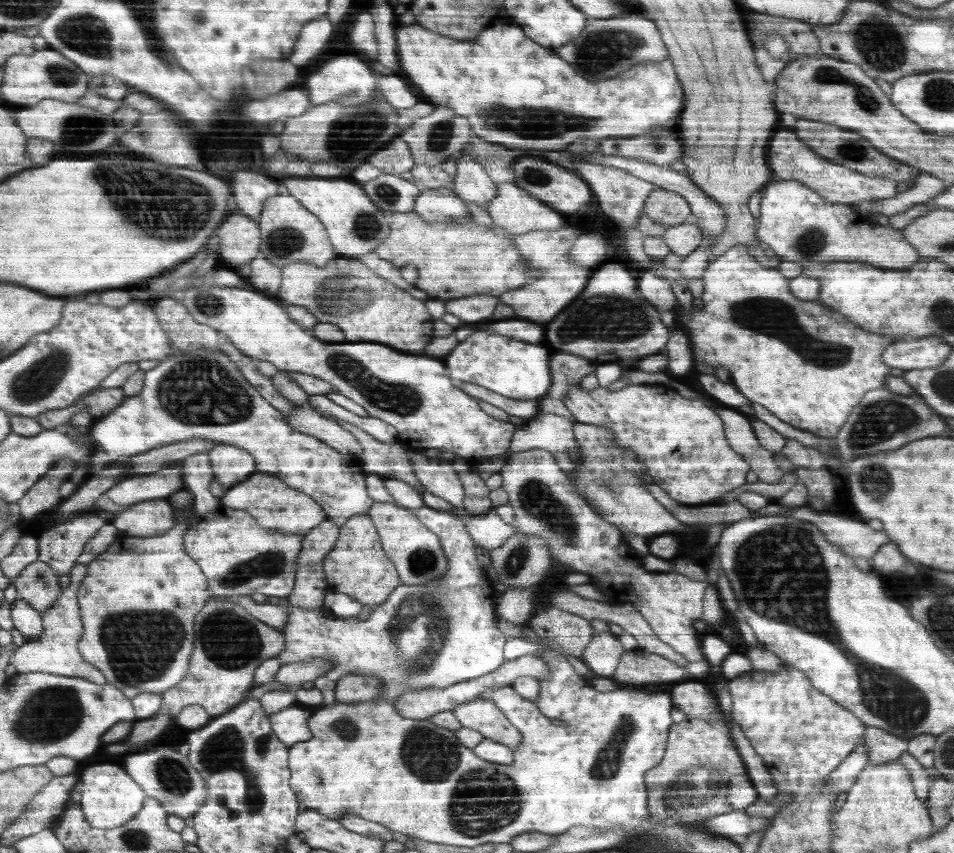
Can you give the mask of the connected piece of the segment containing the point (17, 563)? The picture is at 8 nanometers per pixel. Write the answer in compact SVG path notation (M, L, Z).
M26 531L18 547L2 562L6 576L9 576L13 580L16 577L22 576L22 573L24 573L24 570L26 570L30 564L41 560L40 553L41 545L39 534Z

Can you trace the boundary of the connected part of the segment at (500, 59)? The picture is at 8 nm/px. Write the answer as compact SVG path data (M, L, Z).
M496 20L472 42L460 42L452 36L430 32L416 23L397 25L395 39L402 73L420 88L426 102L454 110L456 116L470 121L471 131L481 139L510 148L539 152L560 150L566 144L577 147L578 138L601 141L640 136L648 134L654 126L662 126L670 118L679 119L685 106L682 82L669 58L662 62L640 62L611 79L588 81L576 74L563 57L533 41L523 29L507 20Z

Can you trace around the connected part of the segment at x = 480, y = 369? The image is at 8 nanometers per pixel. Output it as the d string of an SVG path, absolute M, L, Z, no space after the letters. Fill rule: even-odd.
M474 332L468 340L456 344L449 354L443 361L450 370L449 376L458 384L479 384L506 398L534 401L544 398L551 388L548 352L542 345L494 336L490 332Z

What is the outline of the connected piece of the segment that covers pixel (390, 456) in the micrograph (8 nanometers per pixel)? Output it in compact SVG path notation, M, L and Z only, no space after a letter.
M338 422L338 424L342 424L360 443L363 453L359 460L364 474L380 475L382 478L386 476L386 480L388 478L404 480L406 484L410 484L416 492L420 492L422 495L427 491L416 477L414 470L412 470L410 458L404 454L406 448L402 448L398 444L398 440L388 444L388 442L376 440L364 430L360 430L352 424L344 422Z

